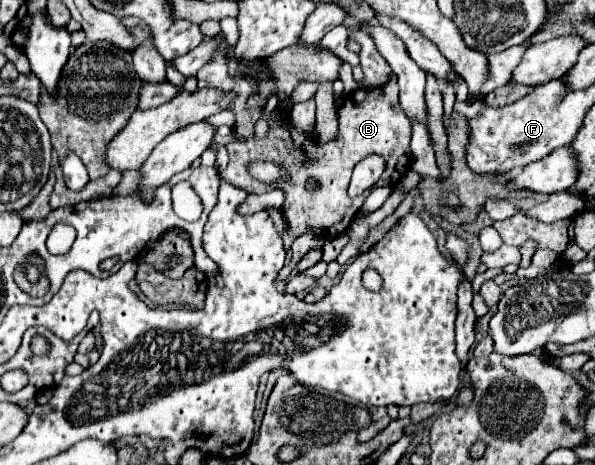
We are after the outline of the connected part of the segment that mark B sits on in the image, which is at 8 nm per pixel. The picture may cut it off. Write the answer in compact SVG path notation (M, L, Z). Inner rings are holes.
M214 55L212 63L208 63L206 67L202 67L198 71L198 87L216 87L216 89L222 89L222 91L236 91L236 99L232 103L232 111L236 113L236 125L232 129L232 133L236 137L248 137L248 143L228 143L226 149L228 149L228 155L230 155L230 161L228 161L228 167L224 173L238 173L238 167L248 167L248 159L268 159L268 161L276 161L278 165L282 165L288 173L290 173L290 179L286 179L284 183L280 183L278 187L282 187L286 191L286 203L284 203L284 215L286 215L286 221L288 221L288 233L284 235L284 245L286 245L286 251L290 251L290 245L294 241L294 237L302 235L302 233L314 233L318 237L336 237L336 235L342 235L346 231L346 227L350 225L352 217L356 215L358 211L358 199L350 199L348 197L348 181L350 181L350 175L352 175L352 169L354 165L366 157L368 153L378 153L386 159L386 171L382 173L378 185L396 185L402 177L404 171L408 171L410 167L410 137L412 137L412 123L408 121L406 113L400 109L400 103L398 103L398 89L396 85L382 85L382 87L376 87L376 89L356 89L354 93L350 93L346 97L346 101L340 105L338 109L338 123L340 123L340 131L338 131L338 137L334 143L326 143L326 145L316 145L312 141L312 137L306 137L306 135L300 135L294 125L290 121L286 123L280 123L276 121L276 115L278 111L274 111L268 119L270 123L270 135L264 137L264 139L254 139L254 123L260 119L262 111L246 111L246 97L252 95L256 91L256 83L248 77L232 77L228 75L228 69L226 69L226 57L224 55ZM308 177L316 177L320 181L320 191L316 193L310 193L306 191L304 183Z

